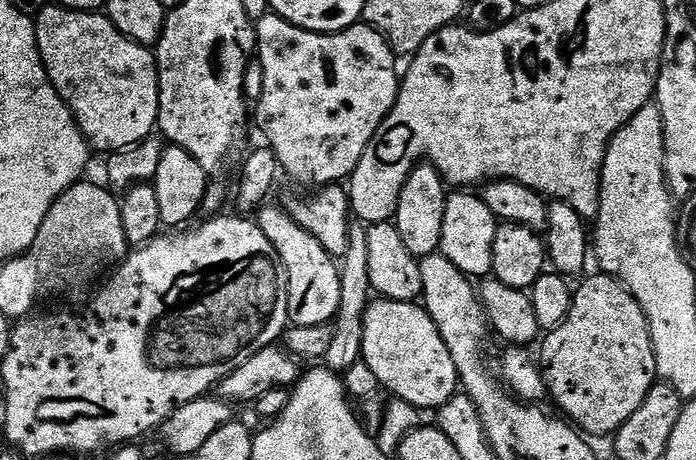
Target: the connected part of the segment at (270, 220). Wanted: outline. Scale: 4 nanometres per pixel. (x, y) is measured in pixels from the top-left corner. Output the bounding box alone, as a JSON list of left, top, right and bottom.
[258,208,342,328]

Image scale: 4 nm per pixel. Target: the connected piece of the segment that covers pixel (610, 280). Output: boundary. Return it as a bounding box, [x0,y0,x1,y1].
[538,275,658,437]

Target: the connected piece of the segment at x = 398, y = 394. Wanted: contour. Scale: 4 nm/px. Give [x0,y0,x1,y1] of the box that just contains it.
[362,298,460,410]

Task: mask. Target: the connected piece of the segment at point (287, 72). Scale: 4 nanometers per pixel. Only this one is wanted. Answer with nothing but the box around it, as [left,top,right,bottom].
[254,14,401,186]

